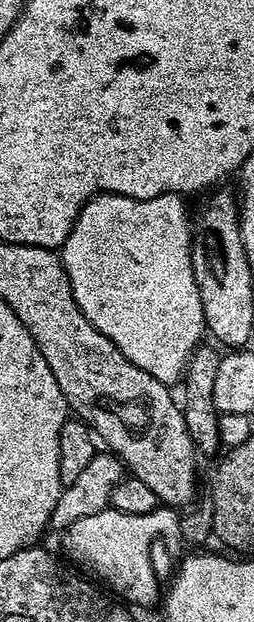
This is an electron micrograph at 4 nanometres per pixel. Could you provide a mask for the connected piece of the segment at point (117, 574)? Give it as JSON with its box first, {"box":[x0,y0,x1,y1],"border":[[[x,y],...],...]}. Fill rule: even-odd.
{"box":[62,506,181,605],"border":[[[108,506],[104,512],[77,518],[73,526],[65,529],[62,536],[63,548],[68,556],[66,559],[72,565],[80,564],[75,566],[128,605],[151,604],[155,599],[156,603],[161,596],[161,580],[153,570],[151,548],[162,542],[166,544],[168,552],[178,553],[178,548],[181,548],[179,518],[180,513],[176,509],[166,506],[154,508],[149,514],[121,514],[121,510]]]}

